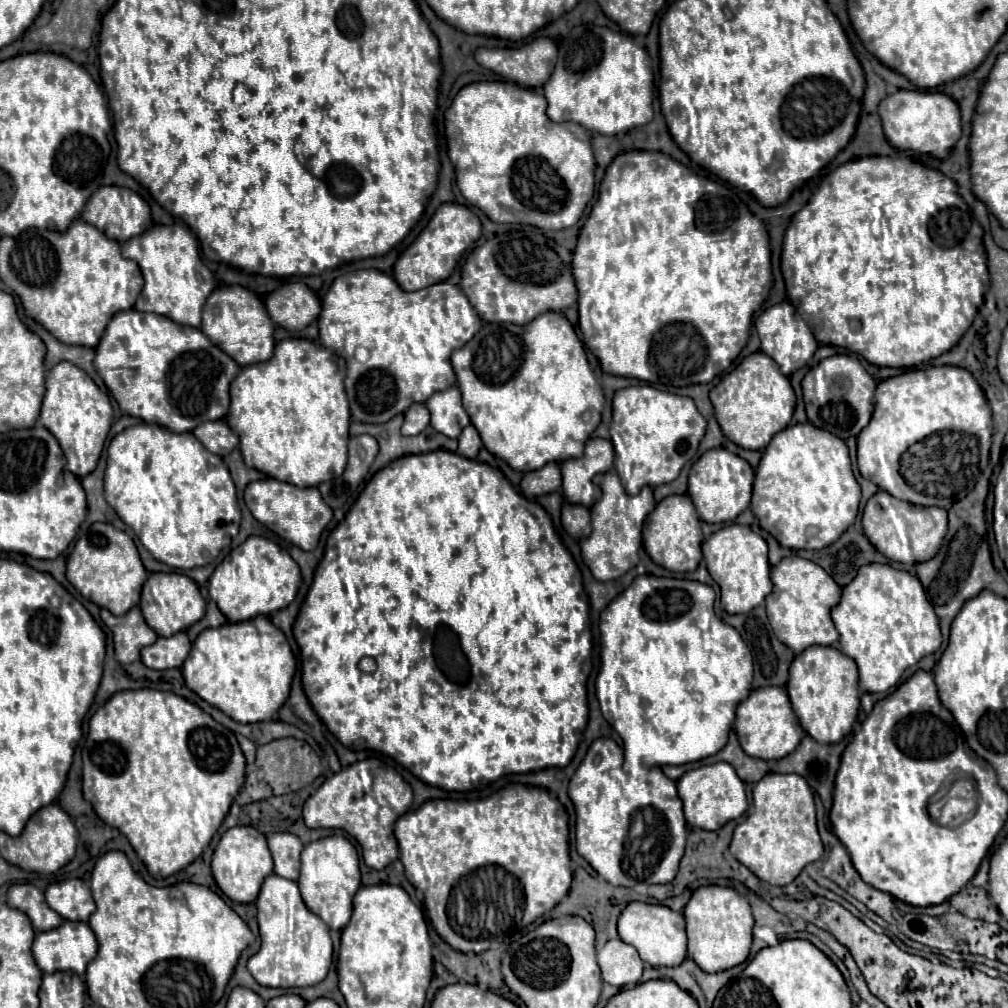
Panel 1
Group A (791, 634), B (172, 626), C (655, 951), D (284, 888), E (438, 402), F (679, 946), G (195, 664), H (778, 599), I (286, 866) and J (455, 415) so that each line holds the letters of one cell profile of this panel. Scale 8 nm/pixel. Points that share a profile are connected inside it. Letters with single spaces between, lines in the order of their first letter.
A H
B
C F
D
E J
G
I

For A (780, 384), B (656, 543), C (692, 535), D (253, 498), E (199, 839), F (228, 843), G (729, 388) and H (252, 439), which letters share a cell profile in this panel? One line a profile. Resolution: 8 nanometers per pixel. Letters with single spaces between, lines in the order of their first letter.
A G
B C
D
E
F
H

